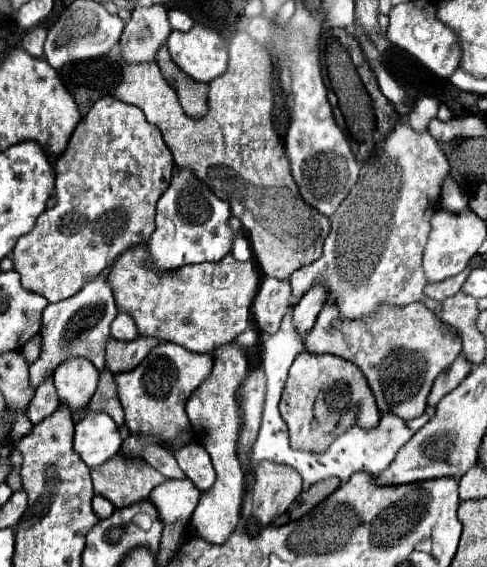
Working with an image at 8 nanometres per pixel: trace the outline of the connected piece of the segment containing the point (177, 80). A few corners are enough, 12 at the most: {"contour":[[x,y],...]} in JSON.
{"contour":[[166,46],[158,62],[192,118],[208,112],[208,84],[194,82],[172,62]]}

